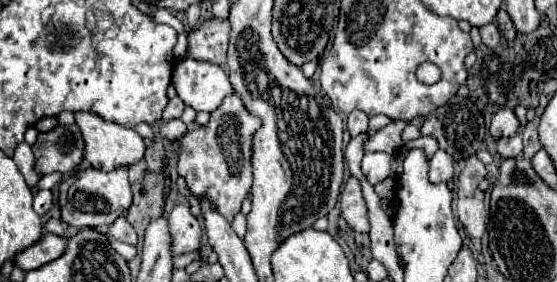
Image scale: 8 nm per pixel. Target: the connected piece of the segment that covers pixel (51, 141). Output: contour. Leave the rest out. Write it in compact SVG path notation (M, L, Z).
M58 124L48 134L38 134L38 142L32 146L36 156L36 170L44 176L50 172L70 174L84 158L82 132L76 124Z

